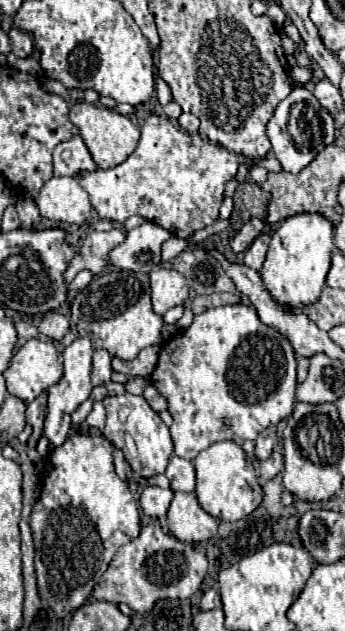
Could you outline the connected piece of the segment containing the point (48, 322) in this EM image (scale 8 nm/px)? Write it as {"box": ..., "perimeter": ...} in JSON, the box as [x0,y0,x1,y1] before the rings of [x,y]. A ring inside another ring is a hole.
{"box":[39,312,69,340],"perimeter":[[[47,312],[39,322],[39,332],[53,340],[61,340],[69,332],[69,318],[59,312]]]}

